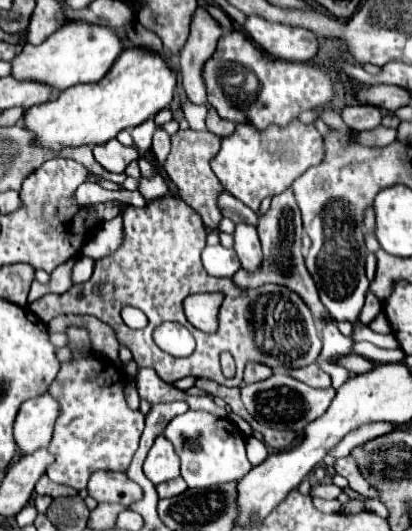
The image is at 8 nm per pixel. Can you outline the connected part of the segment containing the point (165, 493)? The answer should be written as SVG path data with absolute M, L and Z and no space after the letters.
M174 478L174 480L168 480L168 482L162 482L156 486L156 492L158 492L158 498L172 498L172 496L178 496L186 490L186 482L182 478Z

